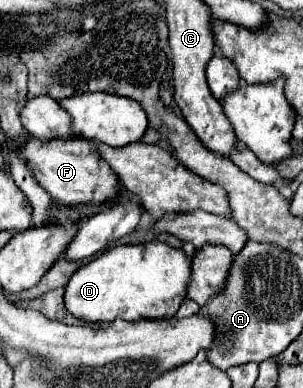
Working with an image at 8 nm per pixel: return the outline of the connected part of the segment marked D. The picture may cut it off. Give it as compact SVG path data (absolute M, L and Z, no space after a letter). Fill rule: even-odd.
M152 240L144 244L122 244L106 250L80 270L72 274L72 278L66 284L64 292L64 304L68 312L76 318L82 318L86 322L112 322L116 318L122 320L168 320L176 314L182 300L186 298L186 286L190 282L190 260L188 256L172 248L160 240Z

